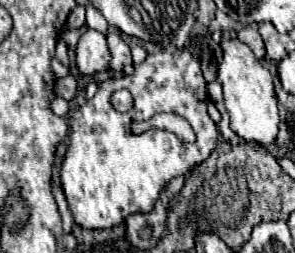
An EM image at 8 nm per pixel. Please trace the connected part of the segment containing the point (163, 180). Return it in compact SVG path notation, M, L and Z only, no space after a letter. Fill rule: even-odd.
M173 45L149 53L143 63L135 65L133 75L99 83L95 97L69 111L69 145L63 157L61 187L73 221L83 229L107 229L137 211L151 211L161 189L173 177L189 173L215 149L217 127L207 113L207 103L207 83L199 61L187 49ZM117 89L127 89L133 95L131 111L119 113L111 105L111 95ZM161 111L185 117L195 131L195 143L183 143L177 135L163 129L149 129L143 135L125 131L125 123L133 119L147 121Z

